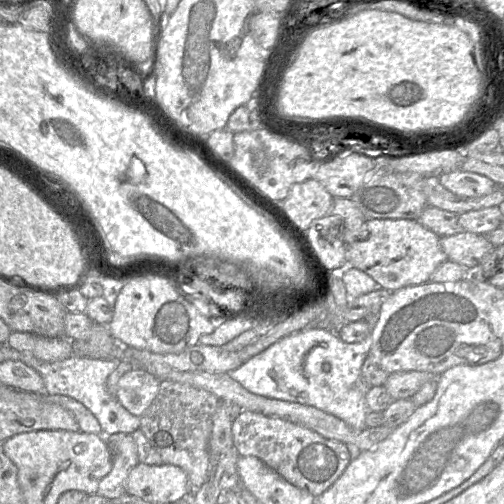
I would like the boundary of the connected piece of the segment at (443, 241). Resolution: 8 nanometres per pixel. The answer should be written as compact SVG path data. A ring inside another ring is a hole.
M467 231L440 237L440 246L447 259L469 271L477 269L483 258L494 249L484 235Z

